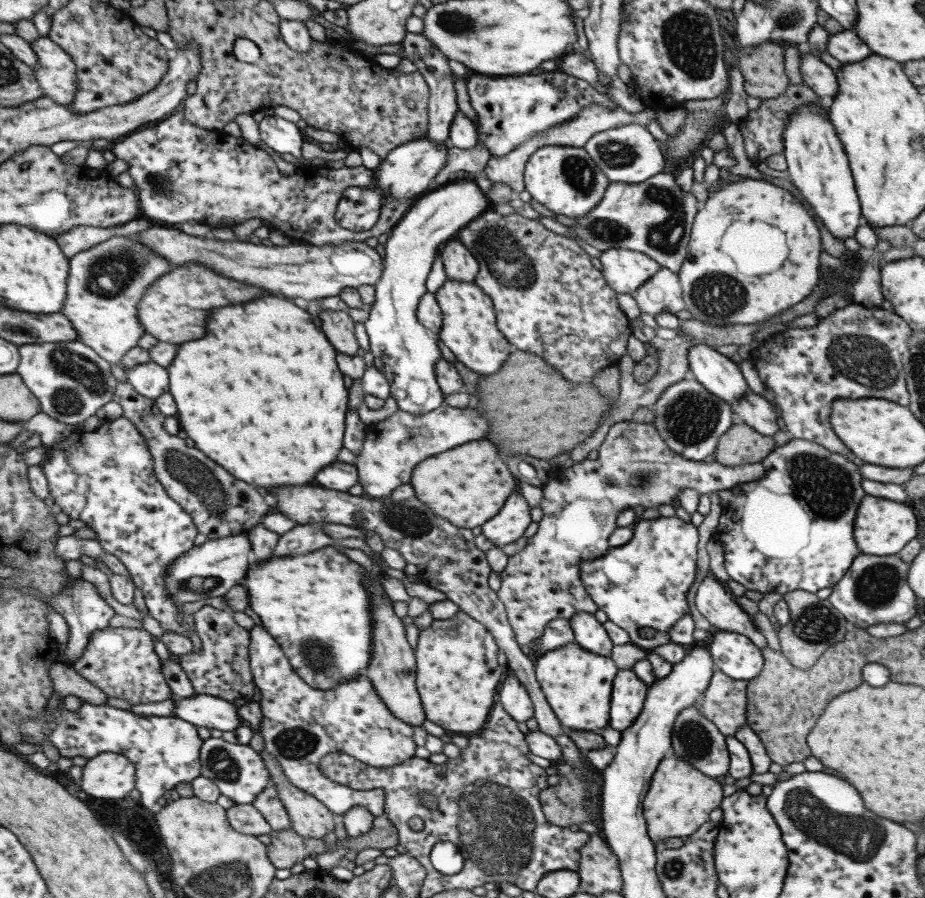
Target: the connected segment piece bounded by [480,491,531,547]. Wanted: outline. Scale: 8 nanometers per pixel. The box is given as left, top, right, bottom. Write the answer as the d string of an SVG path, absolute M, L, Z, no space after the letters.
M512 492L495 516L480 526L481 534L496 547L515 542L531 522L529 509L520 493Z

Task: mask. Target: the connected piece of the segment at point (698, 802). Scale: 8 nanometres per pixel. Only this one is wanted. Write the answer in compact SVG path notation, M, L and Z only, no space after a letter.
M668 752L653 771L641 802L647 836L654 850L663 849L663 840L691 836L701 824L708 822L710 812L720 807L723 799L721 786L716 779L702 775L685 759Z

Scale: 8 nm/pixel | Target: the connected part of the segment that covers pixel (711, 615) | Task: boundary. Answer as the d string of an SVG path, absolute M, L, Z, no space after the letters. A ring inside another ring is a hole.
M706 576L697 586L694 605L709 622L711 631L736 632L746 636L759 649L767 646L752 618L736 604L727 587L712 576Z

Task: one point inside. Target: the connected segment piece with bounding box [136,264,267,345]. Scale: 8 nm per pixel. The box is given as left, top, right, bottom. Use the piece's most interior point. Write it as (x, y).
(169, 311)

